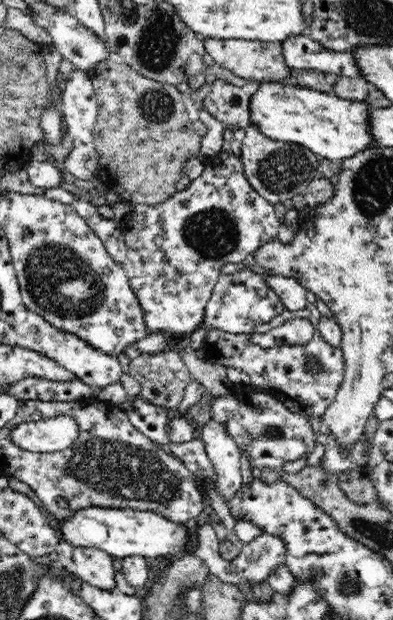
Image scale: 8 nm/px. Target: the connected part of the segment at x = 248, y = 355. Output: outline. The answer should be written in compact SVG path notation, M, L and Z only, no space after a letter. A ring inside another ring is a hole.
M284 309L277 317L267 323L258 325L252 332L265 333L269 329L279 327L291 319L308 319L315 326L313 339L305 345L280 345L263 349L251 341L252 333L227 333L221 329L207 329L203 345L205 359L212 364L220 364L225 368L231 367L250 377L250 385L275 396L287 410L305 416L310 421L311 417L322 417L328 405L335 401L336 393L342 384L345 365L342 351L327 343L319 334L317 319L310 310L299 309L289 311ZM311 367L320 367L321 374L313 374Z

